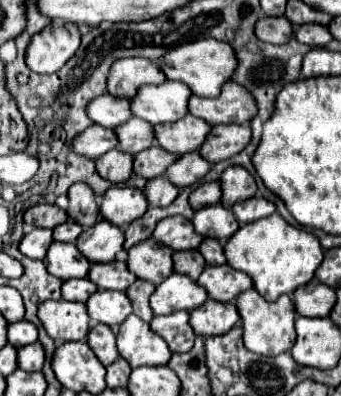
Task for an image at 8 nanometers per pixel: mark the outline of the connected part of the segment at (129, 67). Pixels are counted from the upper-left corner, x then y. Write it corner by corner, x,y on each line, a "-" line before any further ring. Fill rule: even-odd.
127,57
111,65
107,77
107,93
113,97
131,99
137,87
149,83
157,85
161,81
165,81
165,75
157,63
143,57

